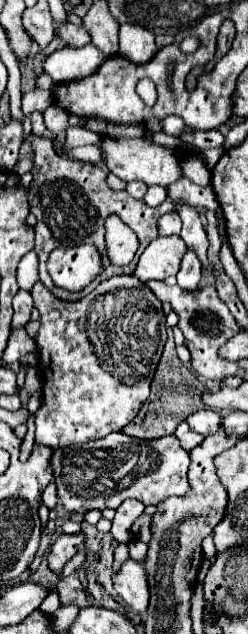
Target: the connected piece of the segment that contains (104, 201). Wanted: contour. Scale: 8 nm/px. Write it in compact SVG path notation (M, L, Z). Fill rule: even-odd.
M32 133L32 149L34 149L34 167L32 167L32 183L28 187L28 203L30 203L30 211L36 215L38 223L36 223L36 253L40 257L40 281L48 287L48 290L54 293L56 297L63 301L77 301L93 291L102 281L106 281L112 275L130 275L138 263L138 257L142 255L142 251L146 249L146 245L158 237L158 219L164 213L176 211L176 207L182 205L190 205L190 207L204 207L204 209L218 209L220 203L214 195L214 189L210 185L200 187L196 183L192 183L190 179L180 179L178 183L170 185L168 197L164 199L164 203L160 203L158 207L148 207L144 201L136 201L132 199L126 191L112 191L106 183L106 173L92 165L92 163L82 163L82 161L74 161L74 159L66 159L66 157L58 157L54 153L52 147L52 139L48 137L40 137L36 133ZM110 213L118 213L120 219L132 227L132 231L138 235L140 239L140 249L134 257L134 261L120 269L108 263L106 255L102 257L104 263L104 271L95 278L95 280L80 292L70 292L54 285L54 281L48 275L48 267L46 267L46 259L50 257L50 251L54 251L56 247L72 247L72 245L82 245L82 243L90 243L94 247L98 247L98 251L104 251L104 219Z

